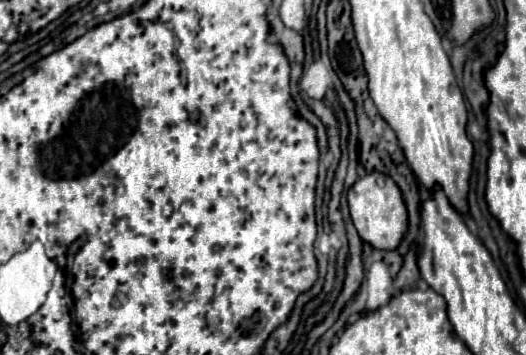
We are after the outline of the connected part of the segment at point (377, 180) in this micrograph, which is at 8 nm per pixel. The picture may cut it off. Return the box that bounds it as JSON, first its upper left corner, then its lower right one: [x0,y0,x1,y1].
[347,172,407,250]

